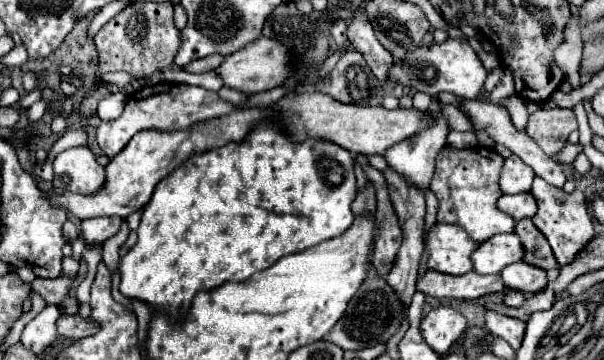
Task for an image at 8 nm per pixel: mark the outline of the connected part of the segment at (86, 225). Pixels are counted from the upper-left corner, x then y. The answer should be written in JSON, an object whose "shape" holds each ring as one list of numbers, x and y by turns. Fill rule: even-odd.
{"shape":[[97,217,97,219,83,219,81,233,85,235,87,243,103,243,105,239,113,237,119,229,121,217]]}

